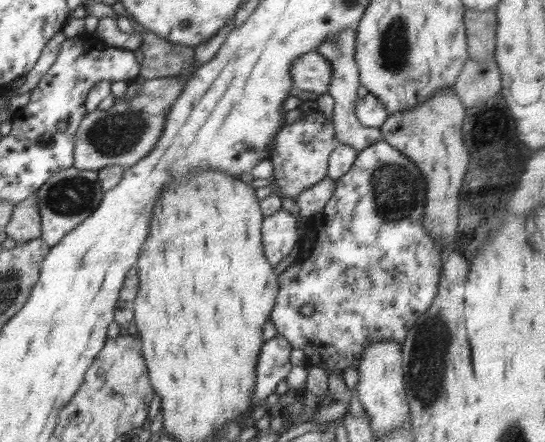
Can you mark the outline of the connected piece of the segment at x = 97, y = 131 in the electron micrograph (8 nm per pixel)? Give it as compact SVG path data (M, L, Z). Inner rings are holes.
M180 75L146 80L134 98L116 101L108 111L96 109L87 114L75 133L73 166L98 171L110 165L120 165L126 169L139 162L154 149L164 129L166 114L184 86Z

